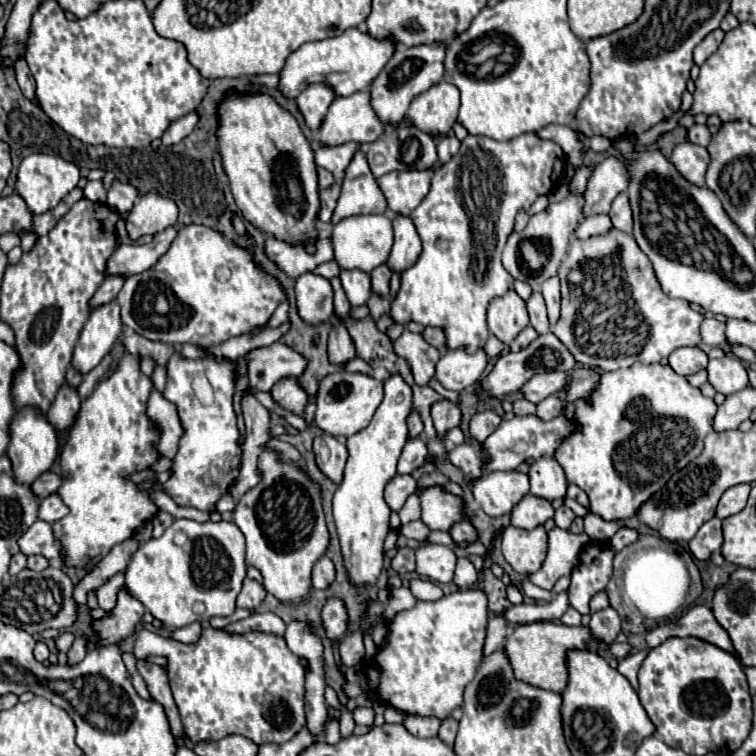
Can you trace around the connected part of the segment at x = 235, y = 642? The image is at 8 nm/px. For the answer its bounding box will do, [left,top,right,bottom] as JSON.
[134,627,304,745]

